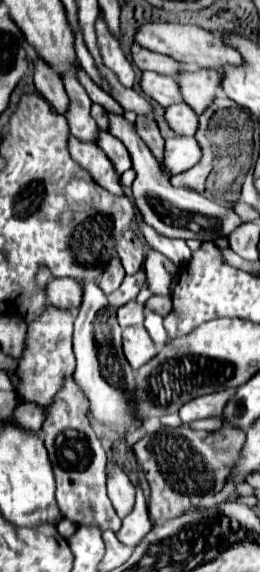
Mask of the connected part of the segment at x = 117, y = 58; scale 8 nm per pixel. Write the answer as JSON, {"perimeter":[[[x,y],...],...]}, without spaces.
{"perimeter":[[[101,16],[97,20],[97,40],[101,46],[101,56],[103,56],[105,66],[111,66],[117,78],[121,78],[121,84],[131,88],[135,84],[135,70],[131,62],[125,58],[125,54],[121,52],[119,42],[109,34],[109,30],[105,30],[105,22]]]}

